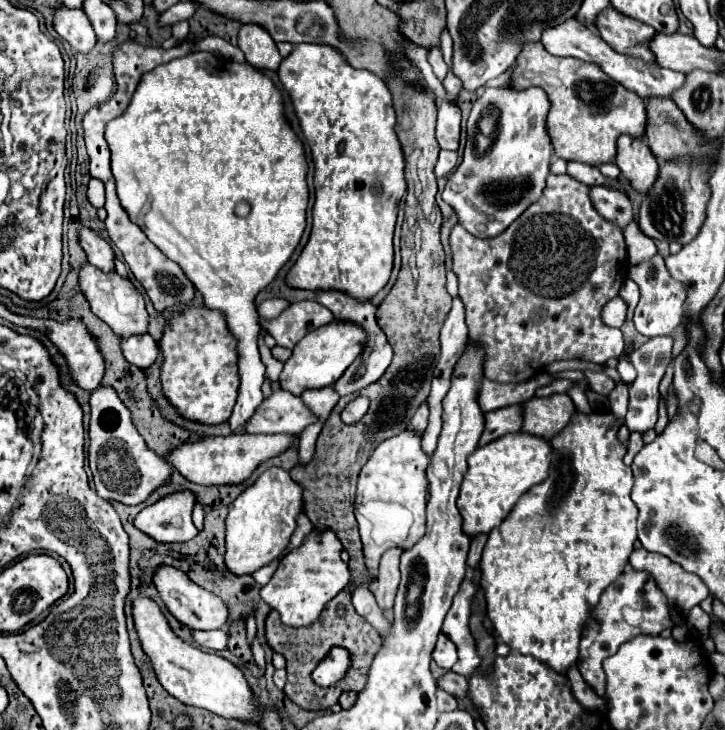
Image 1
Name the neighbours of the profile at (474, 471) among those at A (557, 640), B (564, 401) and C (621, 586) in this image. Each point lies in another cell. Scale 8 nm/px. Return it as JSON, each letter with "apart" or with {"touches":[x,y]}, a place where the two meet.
{"A":{"touches":[529,489]},"B":{"touches":[535,434]},"C":"apart"}

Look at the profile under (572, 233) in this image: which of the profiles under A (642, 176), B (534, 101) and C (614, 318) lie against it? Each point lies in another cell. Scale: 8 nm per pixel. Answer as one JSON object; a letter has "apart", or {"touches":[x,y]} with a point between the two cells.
{"A":"apart","B":{"touches":[511,223]},"C":{"touches":[601,314]}}

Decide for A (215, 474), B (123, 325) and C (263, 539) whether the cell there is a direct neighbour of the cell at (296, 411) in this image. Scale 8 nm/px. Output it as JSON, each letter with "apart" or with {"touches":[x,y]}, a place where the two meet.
{"A":{"touches":[269,433]},"B":"apart","C":"apart"}

